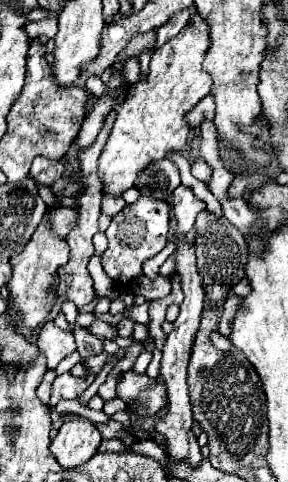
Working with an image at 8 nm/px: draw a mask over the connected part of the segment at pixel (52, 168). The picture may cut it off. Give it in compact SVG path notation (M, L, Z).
M35 158L31 166L31 178L43 186L53 186L65 172L65 166L61 160L49 160L49 158Z

